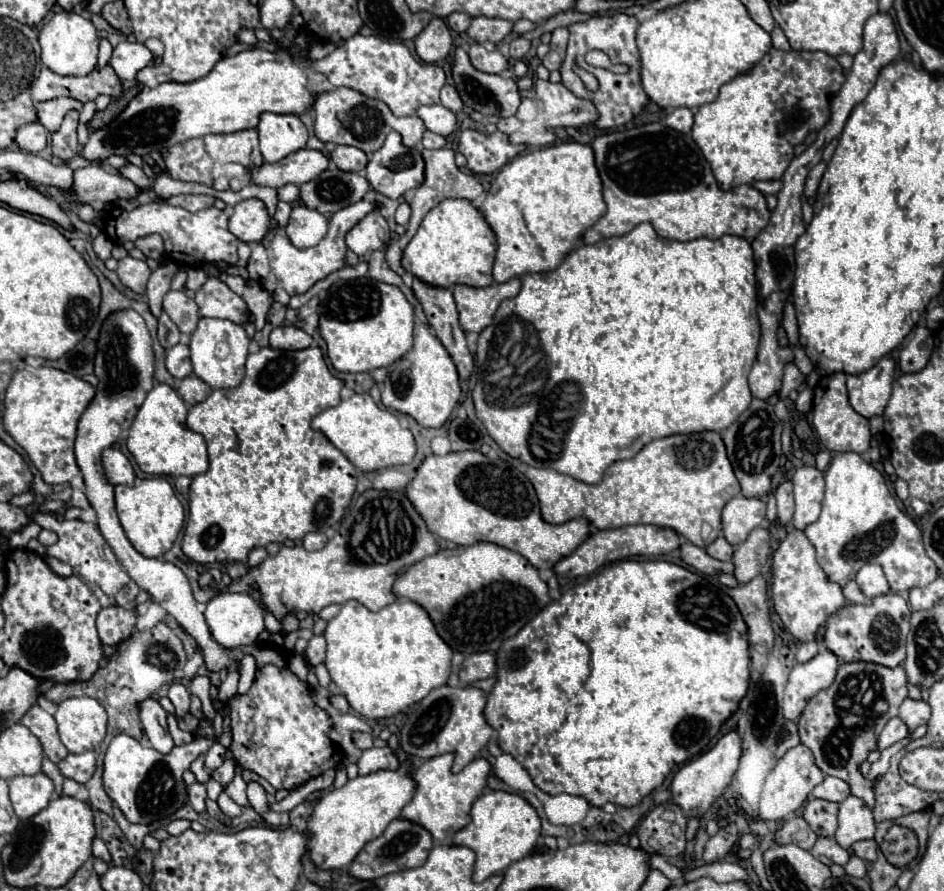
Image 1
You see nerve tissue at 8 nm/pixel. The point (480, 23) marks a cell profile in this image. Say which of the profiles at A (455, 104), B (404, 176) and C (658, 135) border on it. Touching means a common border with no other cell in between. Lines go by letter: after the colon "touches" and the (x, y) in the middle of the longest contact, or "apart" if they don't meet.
A: apart
B: apart
C: apart

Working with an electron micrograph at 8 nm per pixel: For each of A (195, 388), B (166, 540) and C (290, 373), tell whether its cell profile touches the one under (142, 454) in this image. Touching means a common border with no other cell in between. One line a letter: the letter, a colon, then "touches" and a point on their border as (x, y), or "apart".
A: touches (180, 397)
B: touches (156, 475)
C: touches (204, 442)

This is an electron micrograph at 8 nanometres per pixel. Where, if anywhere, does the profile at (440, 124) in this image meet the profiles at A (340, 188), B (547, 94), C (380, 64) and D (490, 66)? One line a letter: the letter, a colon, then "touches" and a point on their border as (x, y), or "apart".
A: apart
B: apart
C: touches (426, 105)
D: apart

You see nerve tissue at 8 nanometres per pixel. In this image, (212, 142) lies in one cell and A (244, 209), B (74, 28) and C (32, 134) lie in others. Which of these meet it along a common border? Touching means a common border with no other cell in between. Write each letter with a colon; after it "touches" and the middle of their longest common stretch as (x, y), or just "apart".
A: apart
B: apart
C: apart

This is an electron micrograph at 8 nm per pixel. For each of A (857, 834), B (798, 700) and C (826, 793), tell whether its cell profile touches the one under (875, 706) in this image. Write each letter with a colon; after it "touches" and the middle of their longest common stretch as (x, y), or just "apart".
A: touches (862, 800)
B: touches (823, 688)
C: touches (842, 780)

